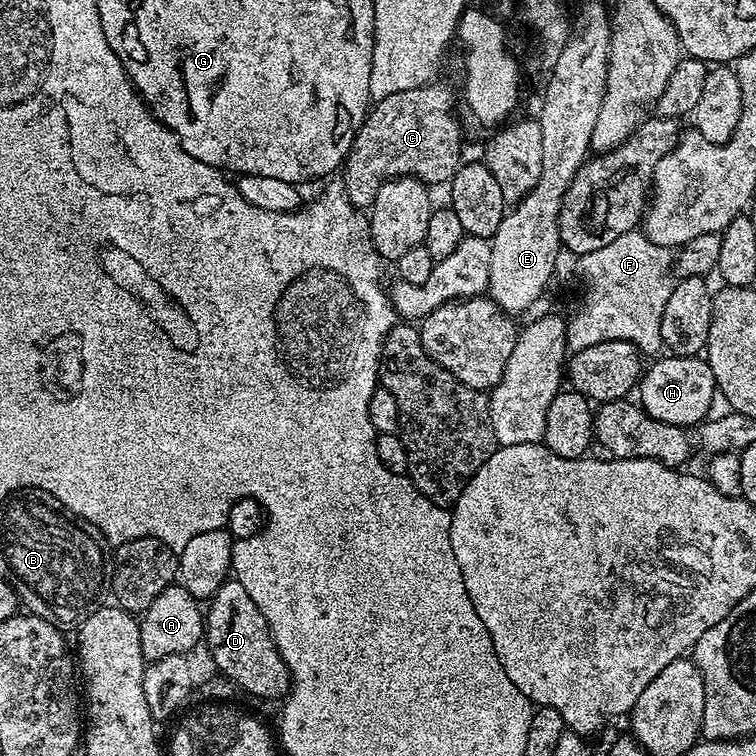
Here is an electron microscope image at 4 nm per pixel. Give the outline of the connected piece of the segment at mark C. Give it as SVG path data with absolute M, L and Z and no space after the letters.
M436 83L390 94L390 98L371 105L342 165L343 186L357 208L364 210L372 205L378 190L388 180L412 176L429 186L447 185L460 169L460 120L452 113L456 100L446 85Z

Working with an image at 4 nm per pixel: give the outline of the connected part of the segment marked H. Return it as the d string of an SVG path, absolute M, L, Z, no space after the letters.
M664 354L651 362L653 364L649 368L647 365L643 369L638 385L640 407L646 414L650 414L650 418L661 420L667 424L699 425L711 413L708 411L712 408L712 399L717 399L718 396L716 379L710 370L707 359L700 356Z

